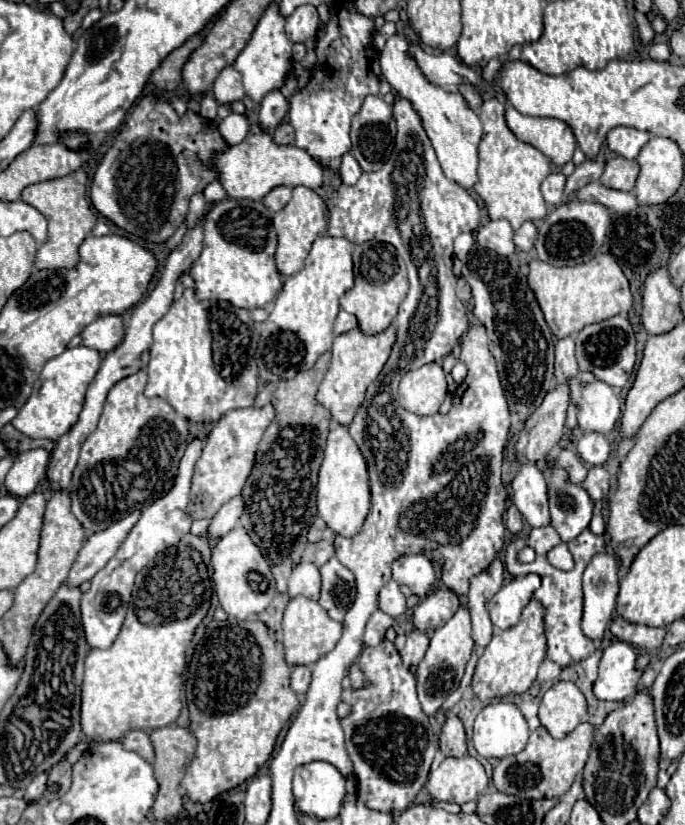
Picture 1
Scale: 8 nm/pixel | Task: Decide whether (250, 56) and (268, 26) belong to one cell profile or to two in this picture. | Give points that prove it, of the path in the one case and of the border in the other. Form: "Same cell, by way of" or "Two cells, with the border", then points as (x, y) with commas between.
Same cell, by way of (259, 40)

